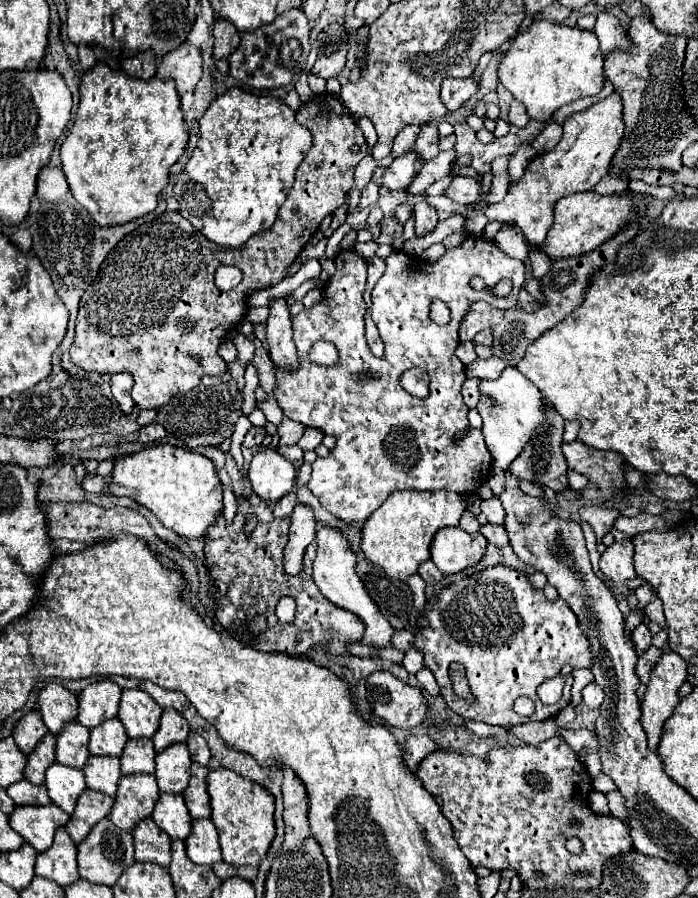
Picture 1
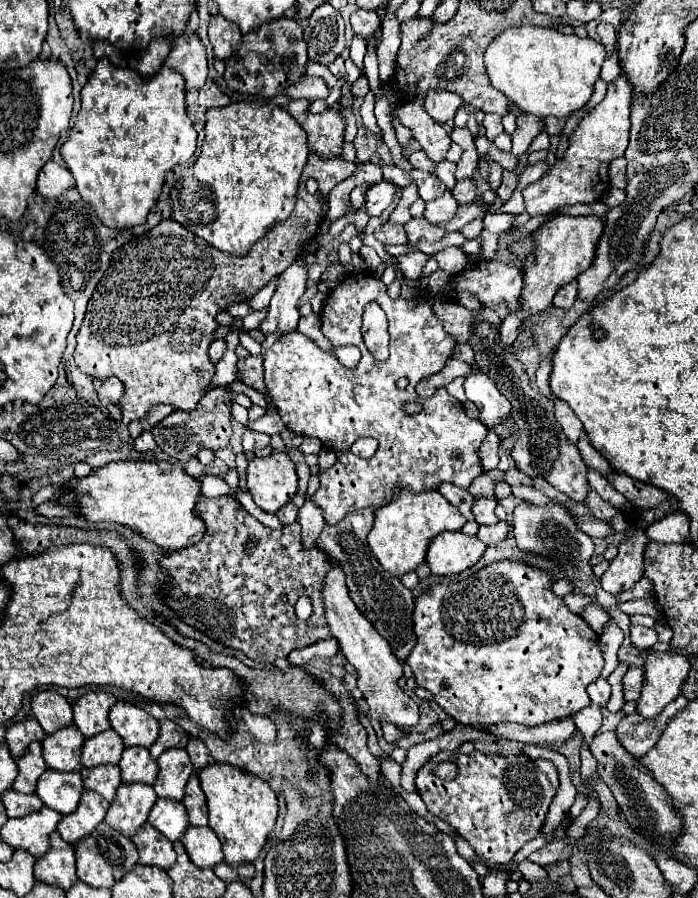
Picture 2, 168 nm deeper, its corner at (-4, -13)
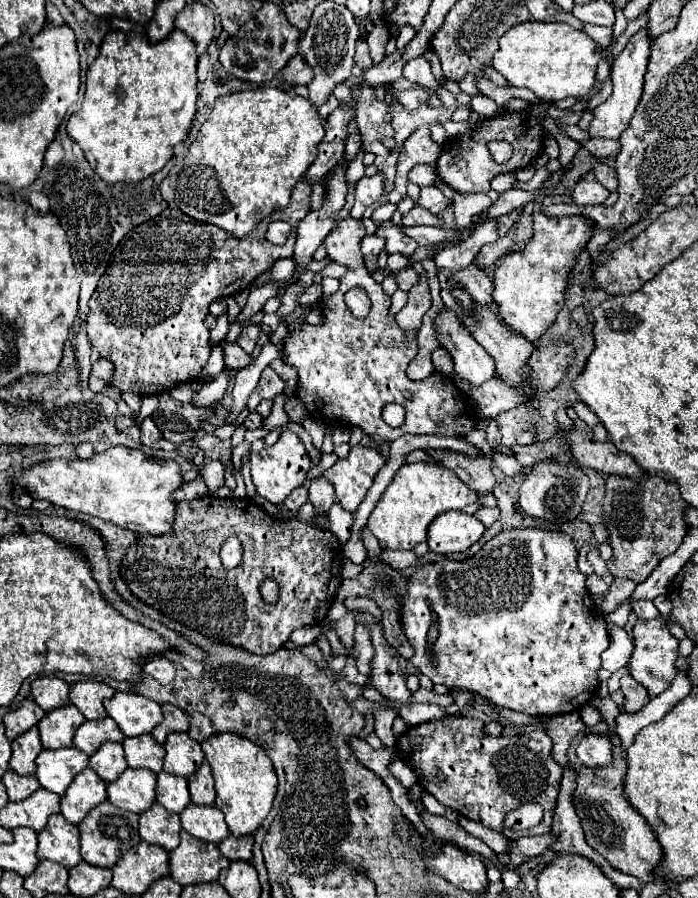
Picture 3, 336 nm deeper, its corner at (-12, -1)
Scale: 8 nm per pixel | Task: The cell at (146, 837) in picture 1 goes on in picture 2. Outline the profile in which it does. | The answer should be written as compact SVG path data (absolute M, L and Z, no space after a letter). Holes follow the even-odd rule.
M145 823L137 835L133 835L133 843L137 845L141 865L157 865L161 869L169 869L175 863L173 843L149 823Z

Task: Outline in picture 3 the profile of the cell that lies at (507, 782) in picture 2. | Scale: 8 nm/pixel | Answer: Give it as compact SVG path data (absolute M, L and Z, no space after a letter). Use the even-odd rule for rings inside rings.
M451 715L443 721L427 721L409 727L397 741L397 755L415 769L421 787L441 805L493 831L501 831L507 839L521 839L551 831L553 809L563 777L563 769L551 757L551 745L551 737L543 729L527 735L489 737L483 733L481 721ZM525 803L539 803L545 809L543 821L529 831L503 829L505 815Z

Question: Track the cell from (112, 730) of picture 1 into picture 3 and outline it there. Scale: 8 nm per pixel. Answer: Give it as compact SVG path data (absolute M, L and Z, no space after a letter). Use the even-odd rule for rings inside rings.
M111 717L99 719L99 721L85 721L75 737L73 737L73 745L77 749L81 749L87 755L93 755L105 741L113 741L113 743L123 743L125 735L121 733L121 729L117 727L117 723Z

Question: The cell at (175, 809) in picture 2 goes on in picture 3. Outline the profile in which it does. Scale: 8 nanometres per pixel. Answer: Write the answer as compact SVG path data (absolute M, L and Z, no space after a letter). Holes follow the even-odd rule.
M161 771L157 777L157 803L161 803L171 813L183 813L185 807L191 803L187 779L173 777L165 771Z

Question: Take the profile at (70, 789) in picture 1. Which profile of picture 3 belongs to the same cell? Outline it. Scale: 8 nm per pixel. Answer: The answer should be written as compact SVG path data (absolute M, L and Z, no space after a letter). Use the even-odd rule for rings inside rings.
M75 747L67 749L43 749L37 757L37 773L41 787L57 795L65 795L77 773L89 765L89 757Z

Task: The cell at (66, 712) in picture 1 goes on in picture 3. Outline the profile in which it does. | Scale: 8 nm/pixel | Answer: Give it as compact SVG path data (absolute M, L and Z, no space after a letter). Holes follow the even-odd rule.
M37 677L31 681L31 695L45 713L69 705L69 685L59 677Z

